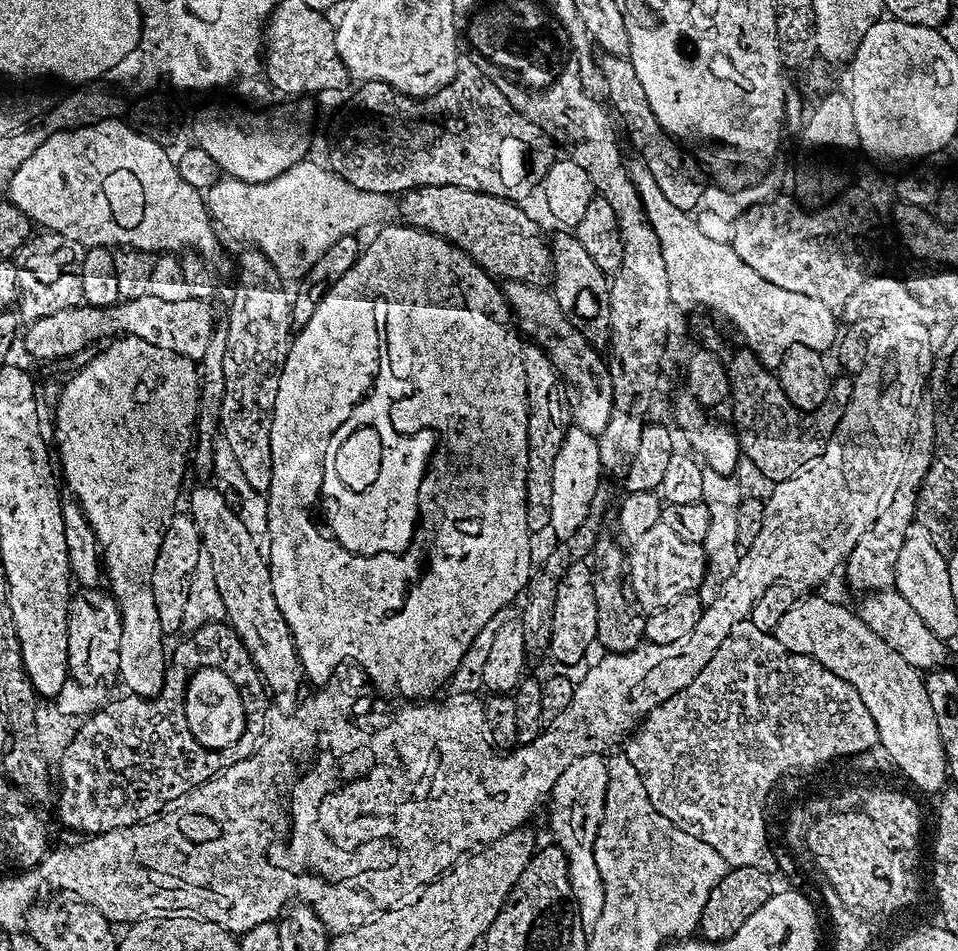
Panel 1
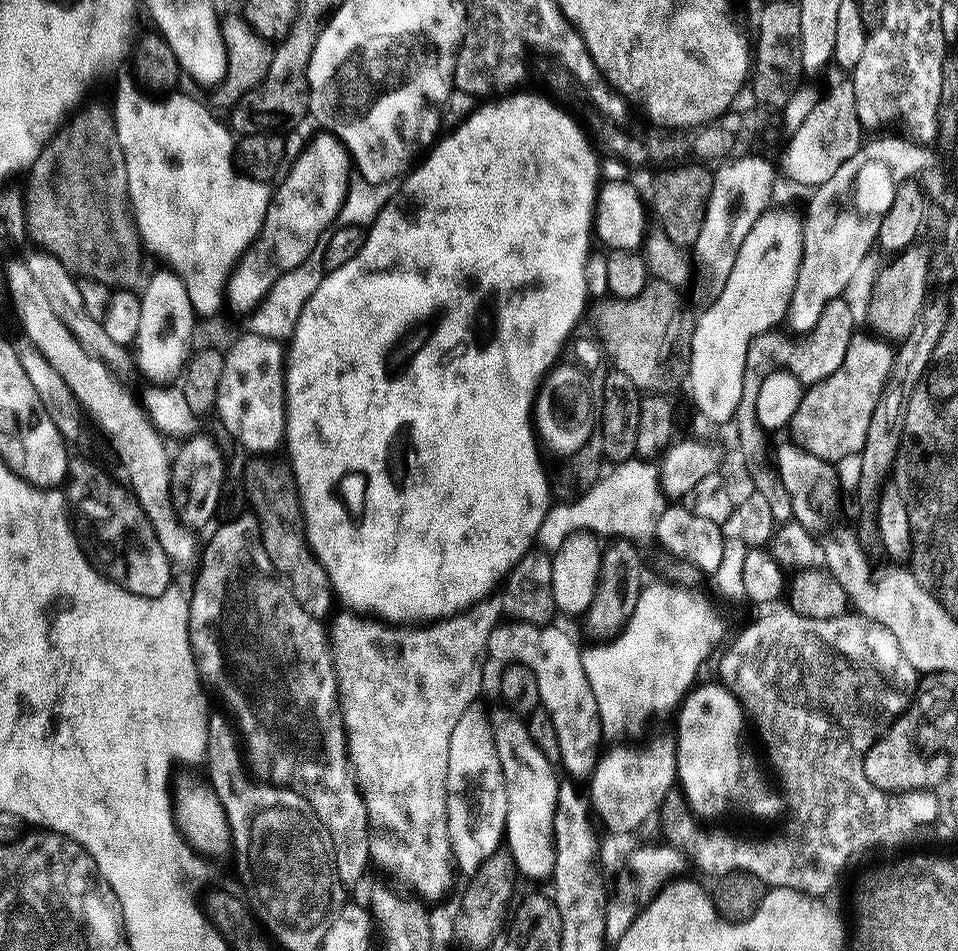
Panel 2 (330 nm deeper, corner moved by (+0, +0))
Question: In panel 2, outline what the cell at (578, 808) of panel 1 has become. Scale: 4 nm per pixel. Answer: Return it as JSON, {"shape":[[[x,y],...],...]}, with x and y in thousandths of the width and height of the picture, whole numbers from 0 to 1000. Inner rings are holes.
{"shape":[[[530,755],[517,764],[520,797],[526,800],[526,824],[530,829],[530,855],[528,856],[528,892],[539,906],[539,916],[544,922],[571,926],[579,913],[580,885],[577,882],[579,869],[579,850],[585,825],[577,800],[568,796],[566,789],[557,784],[551,771],[551,762],[546,756]]]}

